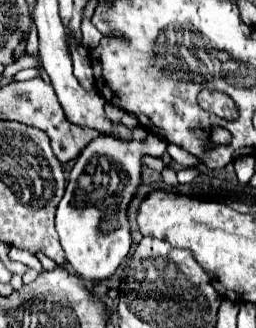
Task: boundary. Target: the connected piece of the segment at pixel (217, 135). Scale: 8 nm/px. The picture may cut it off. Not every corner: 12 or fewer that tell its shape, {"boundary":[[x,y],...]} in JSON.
{"boundary":[[211,127],[209,143],[227,145],[231,133],[223,127]]}

